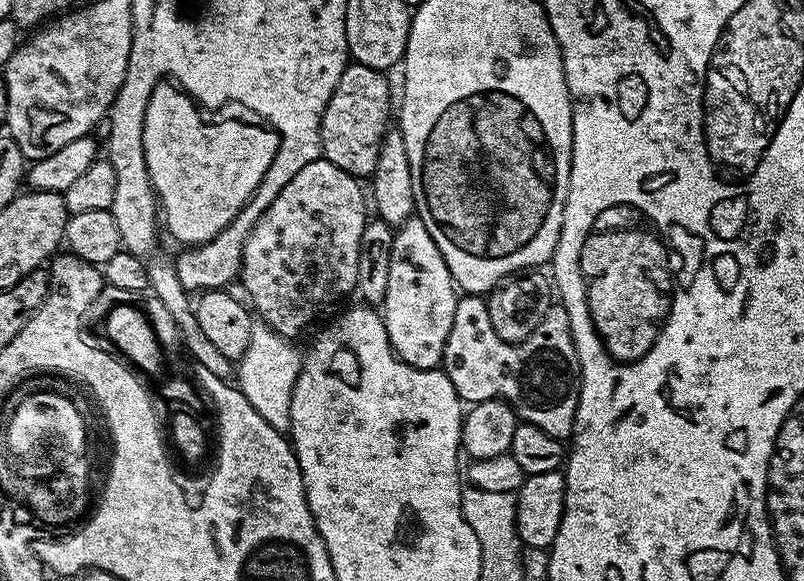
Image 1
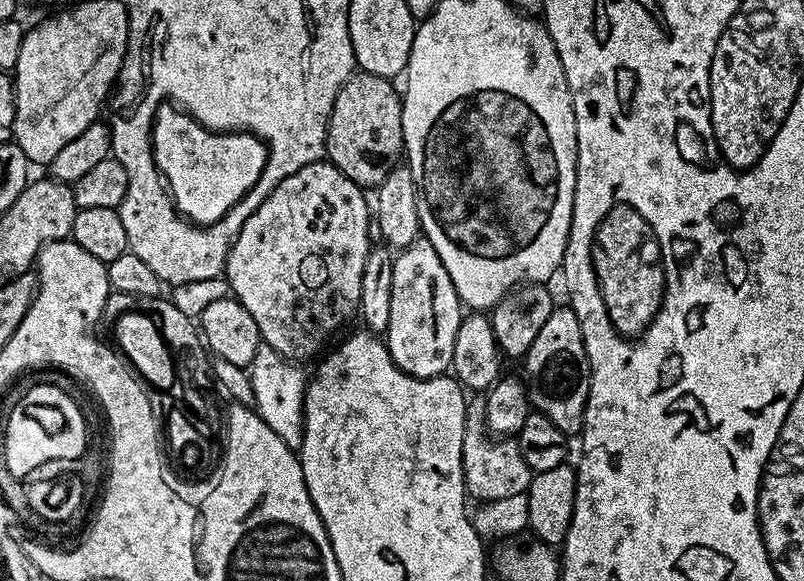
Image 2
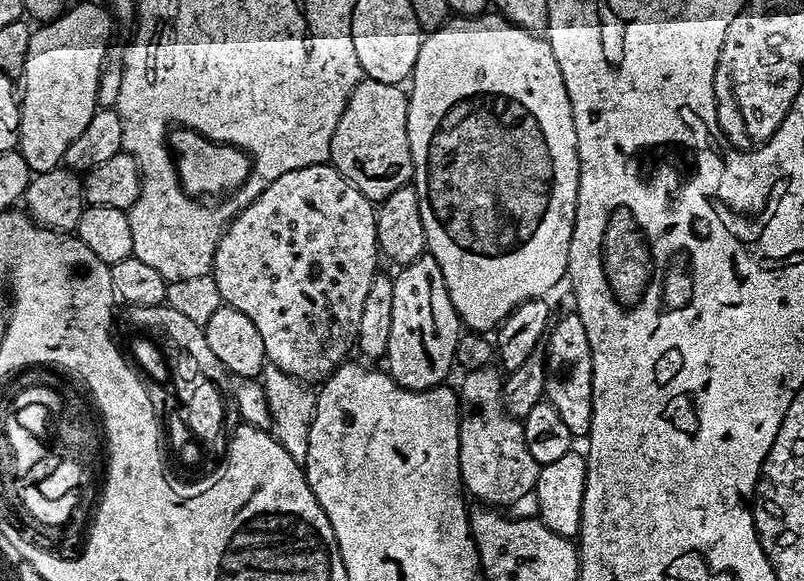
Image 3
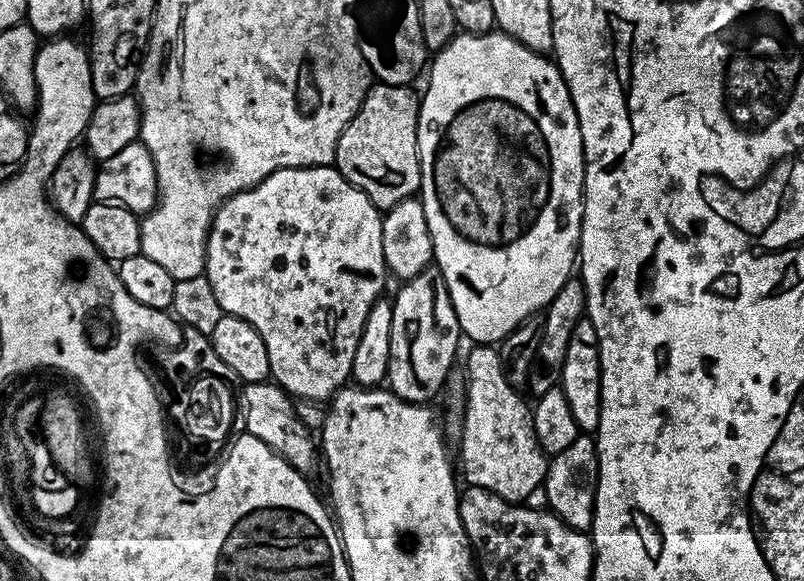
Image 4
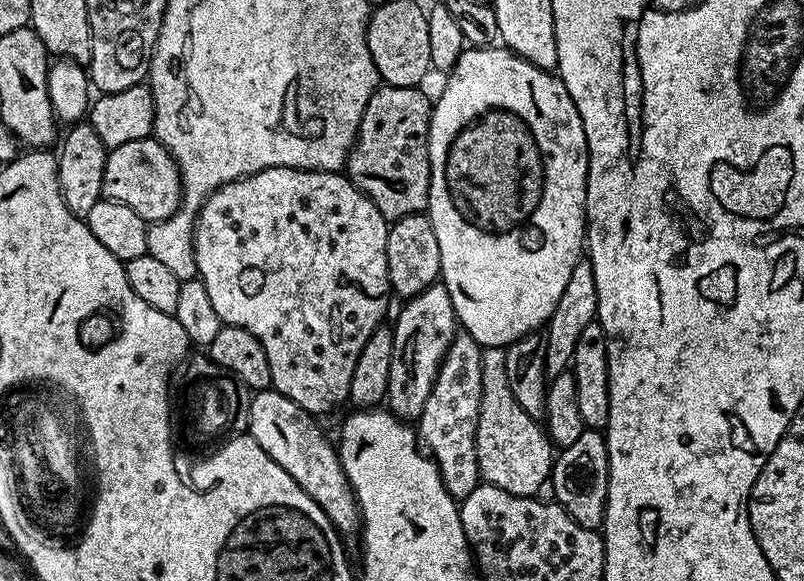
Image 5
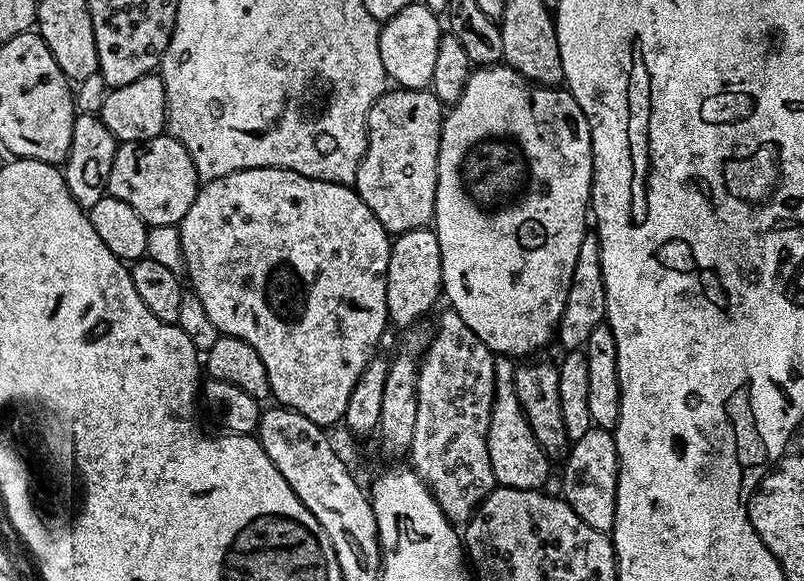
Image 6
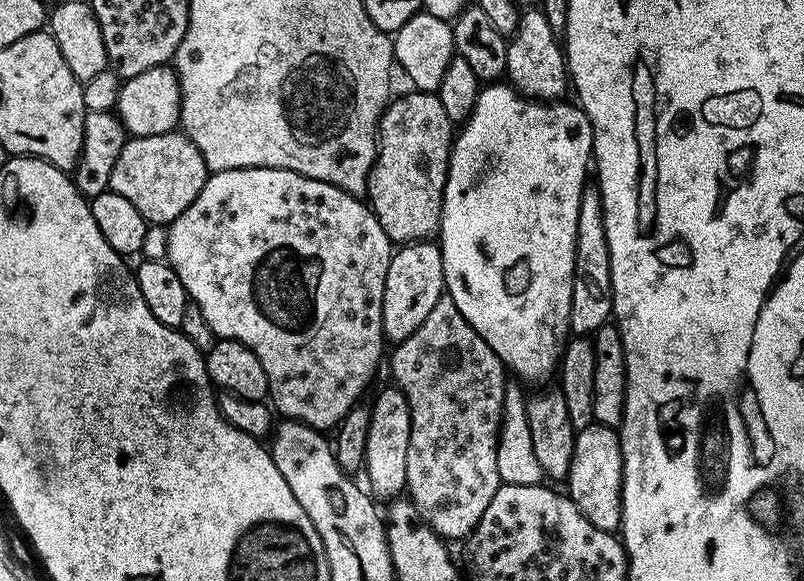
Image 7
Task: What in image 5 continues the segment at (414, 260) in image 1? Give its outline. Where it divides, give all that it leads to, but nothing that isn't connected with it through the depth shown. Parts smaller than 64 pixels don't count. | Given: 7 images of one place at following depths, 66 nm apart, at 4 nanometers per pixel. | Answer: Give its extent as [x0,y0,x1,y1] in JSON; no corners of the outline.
[386,282,458,422]

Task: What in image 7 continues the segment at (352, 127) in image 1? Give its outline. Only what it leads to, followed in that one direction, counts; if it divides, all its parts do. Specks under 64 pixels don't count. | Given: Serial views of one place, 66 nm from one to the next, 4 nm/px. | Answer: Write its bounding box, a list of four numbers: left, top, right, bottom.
[366,90,454,245]

